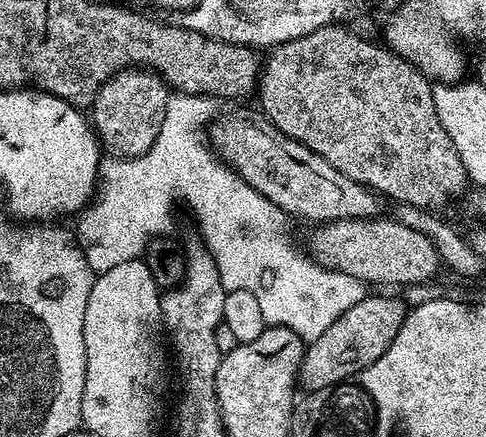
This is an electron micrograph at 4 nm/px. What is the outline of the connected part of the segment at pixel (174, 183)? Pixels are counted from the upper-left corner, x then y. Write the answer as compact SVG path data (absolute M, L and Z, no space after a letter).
M172 92L167 98L165 120L161 122L161 131L157 131L153 147L149 147L149 151L145 151L145 155L140 157L107 159L111 161L104 160L100 164L101 180L98 182L97 192L87 208L78 214L79 222L73 225L74 235L92 273L98 275L110 271L121 263L142 258L152 238L171 233L171 208L180 197L191 208L191 213L199 224L199 233L203 236L202 244L217 263L221 283L226 289L240 288L250 291L261 306L261 314L267 327L289 327L304 343L310 343L332 323L337 323L337 319L341 319L341 315L345 315L349 307L368 297L368 286L353 279L353 275L324 269L304 250L303 254L291 234L292 218L288 217L277 203L267 199L261 191L249 187L249 183L237 176L226 161L211 148L205 130L220 112L218 103L220 104L211 95Z

